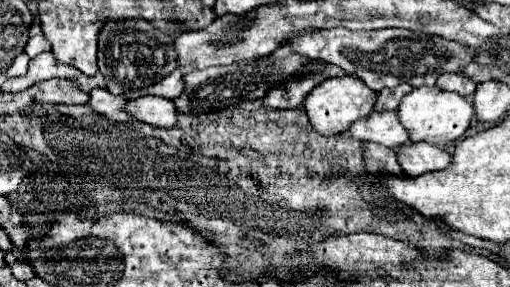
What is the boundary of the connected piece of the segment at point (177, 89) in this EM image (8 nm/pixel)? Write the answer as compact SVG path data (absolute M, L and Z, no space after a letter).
M174 70L170 76L166 76L164 80L152 84L148 88L128 92L128 98L138 98L138 96L144 96L144 94L154 94L154 96L162 96L162 98L176 98L182 92L182 86L184 86L182 74L178 70Z

